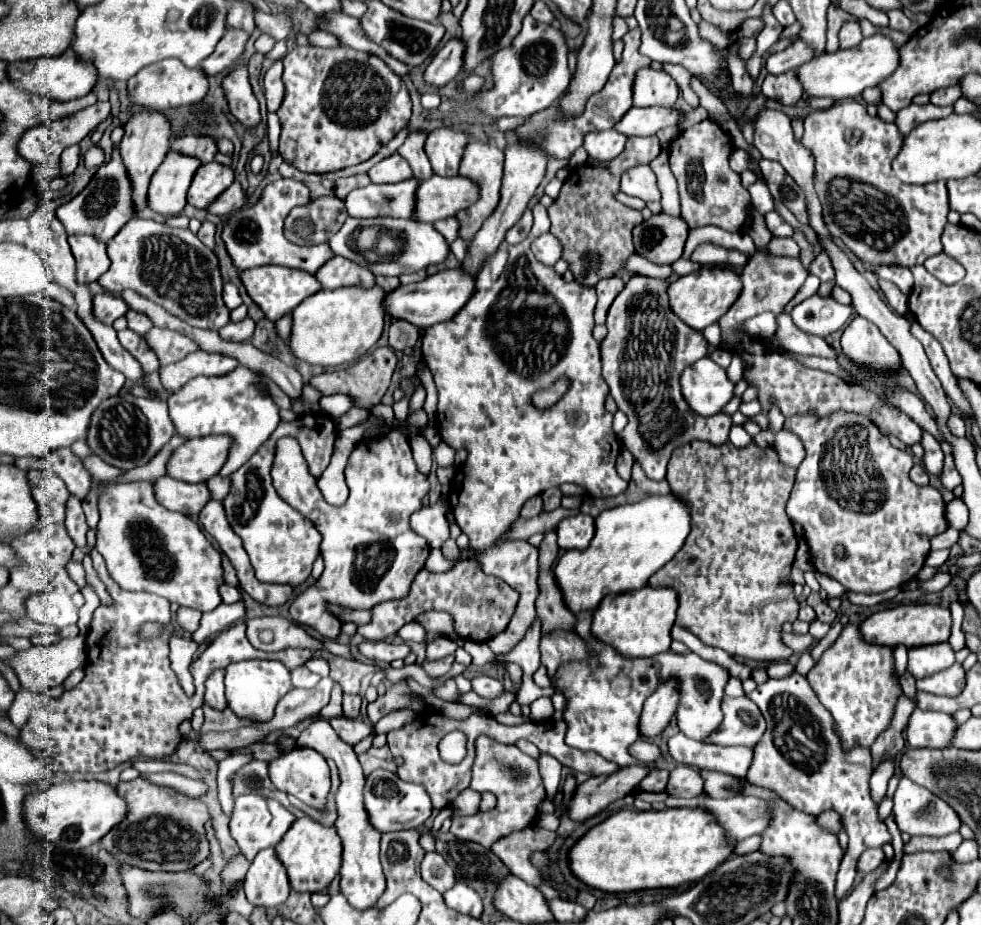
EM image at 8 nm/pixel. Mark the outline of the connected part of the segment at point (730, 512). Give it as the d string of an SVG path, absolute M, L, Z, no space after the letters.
M689 442L685 446L679 446L667 466L667 482L671 488L671 494L675 494L681 502L687 504L689 514L691 514L691 534L685 540L685 546L679 550L677 558L673 558L673 562L667 562L661 570L657 570L657 574L653 574L653 578L649 580L651 588L673 588L679 596L679 608L677 608L677 620L675 624L693 632L697 638L701 638L705 644L709 646L717 646L721 650L725 650L731 656L745 656L745 658L753 658L753 660L761 660L761 662L777 662L777 660L787 660L793 652L781 642L781 624L783 622L793 622L797 618L797 610L799 604L793 596L793 584L789 580L789 570L795 558L795 550L797 550L797 538L793 532L793 524L785 514L785 502L789 498L791 486L795 482L795 468L785 468L777 462L777 454L773 448L761 450L757 448L753 442L747 448L735 448L733 444L721 444L721 446L709 446L707 442Z

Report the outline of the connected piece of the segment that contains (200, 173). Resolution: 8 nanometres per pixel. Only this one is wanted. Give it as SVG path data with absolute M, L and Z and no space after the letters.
M219 162L201 164L187 192L187 202L197 208L207 208L223 190L233 184L233 168Z

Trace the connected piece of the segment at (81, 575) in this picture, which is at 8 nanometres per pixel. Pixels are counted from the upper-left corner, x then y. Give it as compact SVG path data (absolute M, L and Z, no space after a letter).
M69 562L67 564L67 572L69 572L71 580L79 586L79 590L83 590L87 586L87 582L85 582L85 570L83 570L83 566L79 562Z

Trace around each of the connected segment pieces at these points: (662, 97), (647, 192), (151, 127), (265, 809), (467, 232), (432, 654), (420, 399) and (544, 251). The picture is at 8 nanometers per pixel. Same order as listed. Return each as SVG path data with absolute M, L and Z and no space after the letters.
M643 68L635 76L633 106L665 106L671 108L679 98L679 88L667 72Z
M635 166L621 176L621 192L627 196L641 198L645 202L659 200L661 192L657 188L657 178L649 166Z
M137 110L131 120L125 124L125 136L119 144L119 154L123 158L129 182L131 182L131 204L133 204L133 216L137 216L147 206L147 190L153 172L163 162L165 154L169 150L169 122L161 112L151 110Z
M249 794L249 796L235 798L235 806L233 806L231 820L229 820L229 830L231 830L233 840L241 848L241 852L249 860L253 860L259 850L277 844L283 838L283 834L287 832L287 828L293 824L293 820L295 820L295 816L289 810L285 810L277 800Z
M469 142L469 148L465 148L465 156L463 156L459 174L467 176L467 178L477 178L477 182L481 182L481 198L473 206L469 206L469 210L461 210L461 214L457 214L457 218L461 222L461 236L467 242L471 242L473 234L481 228L481 222L495 210L495 206L499 202L499 184L501 184L501 174L503 174L503 152L495 144Z
M449 636L439 638L437 642L431 642L427 646L427 660L439 660L439 658L451 656L455 650L457 650L457 642L455 640L451 640Z
M415 374L415 378L417 378L417 382L419 382L419 388L417 388L417 390L415 390L415 394L411 396L411 410L421 408L421 406L423 406L423 402L425 402L425 386L423 386L423 382L421 382L419 374Z
M551 232L539 236L533 244L531 244L531 252L535 254L535 258L539 262L543 262L545 266L553 266L561 254L563 254L563 248L561 248L561 240L555 238Z

